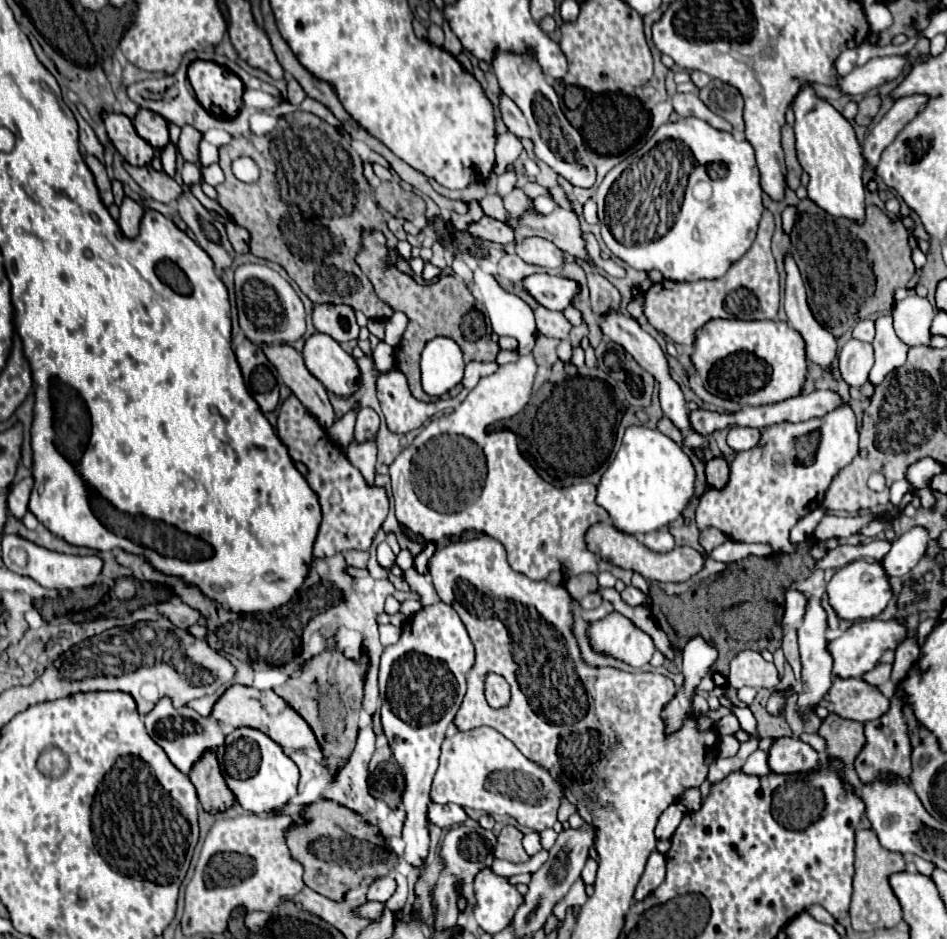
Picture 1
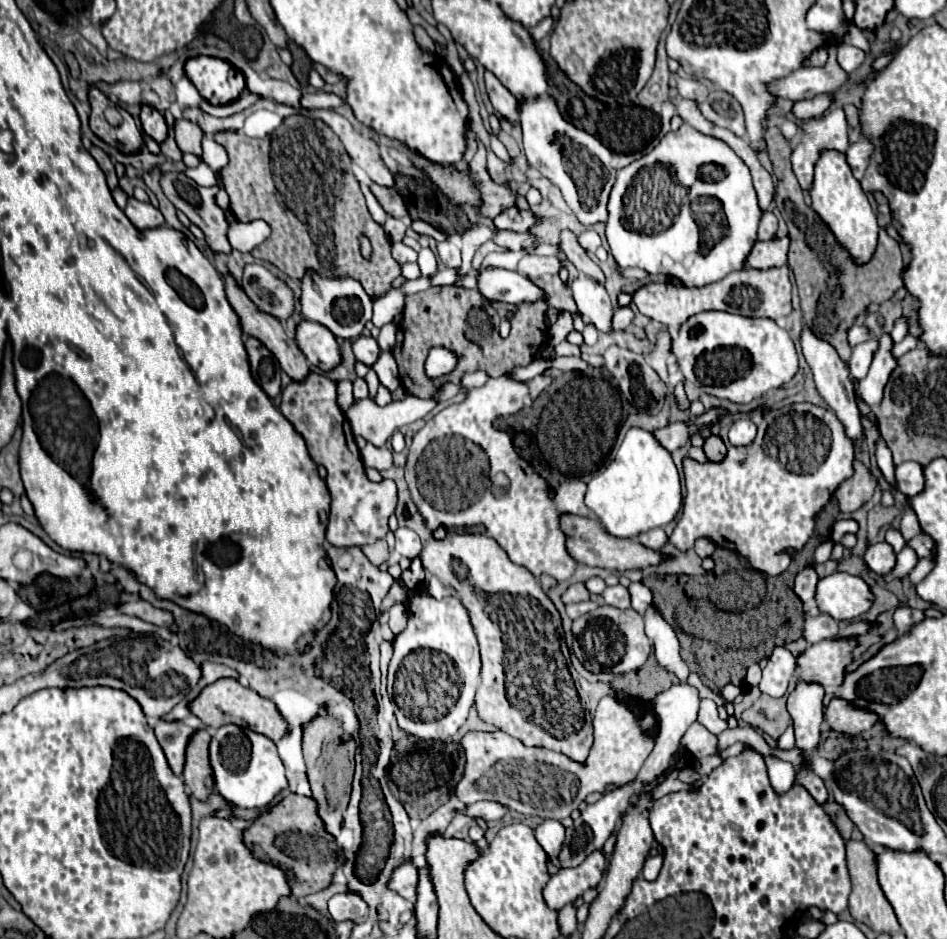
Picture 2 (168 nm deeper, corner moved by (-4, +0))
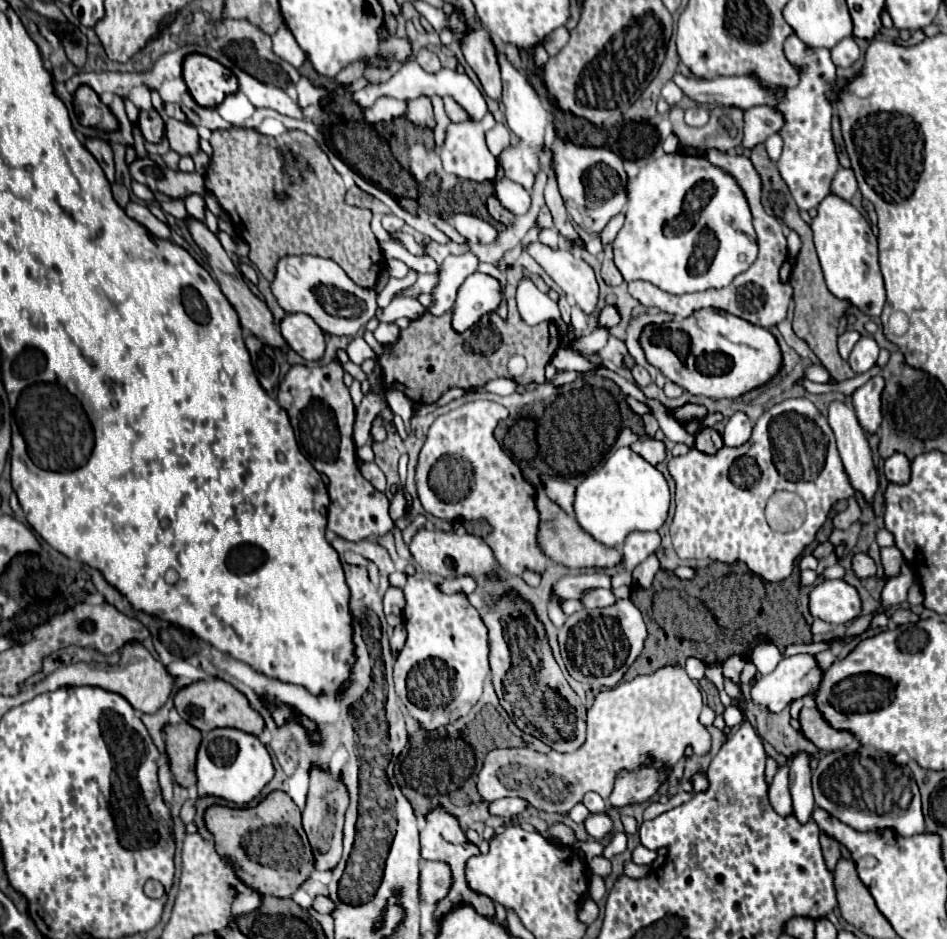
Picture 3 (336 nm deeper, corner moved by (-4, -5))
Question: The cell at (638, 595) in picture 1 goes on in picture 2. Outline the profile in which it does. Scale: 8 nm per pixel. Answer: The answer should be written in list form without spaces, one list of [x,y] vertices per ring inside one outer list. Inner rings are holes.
[[[615,585],[615,587],[607,587],[605,593],[601,593],[601,599],[607,603],[607,605],[613,605],[613,607],[619,607],[619,609],[627,609],[631,607],[631,597],[629,597],[629,591],[621,585]]]

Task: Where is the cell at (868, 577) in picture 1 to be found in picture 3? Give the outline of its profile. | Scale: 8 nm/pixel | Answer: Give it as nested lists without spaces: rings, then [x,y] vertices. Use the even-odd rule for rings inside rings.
[[[825,580],[811,590],[809,610],[829,624],[849,624],[861,616],[861,598],[845,580]]]

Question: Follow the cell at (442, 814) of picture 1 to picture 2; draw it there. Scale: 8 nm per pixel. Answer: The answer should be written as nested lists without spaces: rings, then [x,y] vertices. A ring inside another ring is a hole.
[[[479,801],[479,803],[473,803],[473,805],[467,805],[465,813],[471,815],[471,817],[481,817],[485,821],[497,821],[501,817],[507,815],[507,807],[497,803],[497,801]]]

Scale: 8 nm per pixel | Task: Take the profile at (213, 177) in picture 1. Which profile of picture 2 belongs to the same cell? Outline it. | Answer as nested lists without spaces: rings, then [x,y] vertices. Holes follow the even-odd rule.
[[[167,171],[165,173],[165,187],[161,187],[165,197],[177,207],[181,209],[191,223],[199,225],[201,231],[205,233],[205,241],[207,245],[215,251],[215,253],[229,253],[231,251],[231,245],[227,241],[227,227],[229,227],[229,221],[225,217],[225,213],[215,205],[215,199],[213,195],[217,193],[217,187],[211,187],[211,189],[205,189],[205,187],[199,187],[193,179],[189,179],[185,173],[181,171]]]

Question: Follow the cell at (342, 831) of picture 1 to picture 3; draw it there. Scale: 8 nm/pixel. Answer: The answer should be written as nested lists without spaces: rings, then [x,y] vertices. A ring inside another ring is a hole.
[[[271,792],[261,804],[255,808],[231,810],[227,806],[211,806],[205,812],[207,828],[213,832],[217,852],[223,858],[229,858],[233,866],[237,866],[237,876],[247,884],[259,890],[263,896],[277,896],[277,898],[291,898],[297,888],[311,876],[315,868],[315,856],[307,834],[301,824],[301,810],[299,806],[285,794],[285,792]]]

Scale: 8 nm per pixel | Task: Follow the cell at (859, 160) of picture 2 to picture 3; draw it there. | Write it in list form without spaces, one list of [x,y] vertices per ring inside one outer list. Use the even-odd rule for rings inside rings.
[[[841,168],[837,172],[837,176],[831,182],[831,192],[845,198],[845,200],[853,198],[853,194],[857,192],[857,180],[855,180],[853,168]]]

